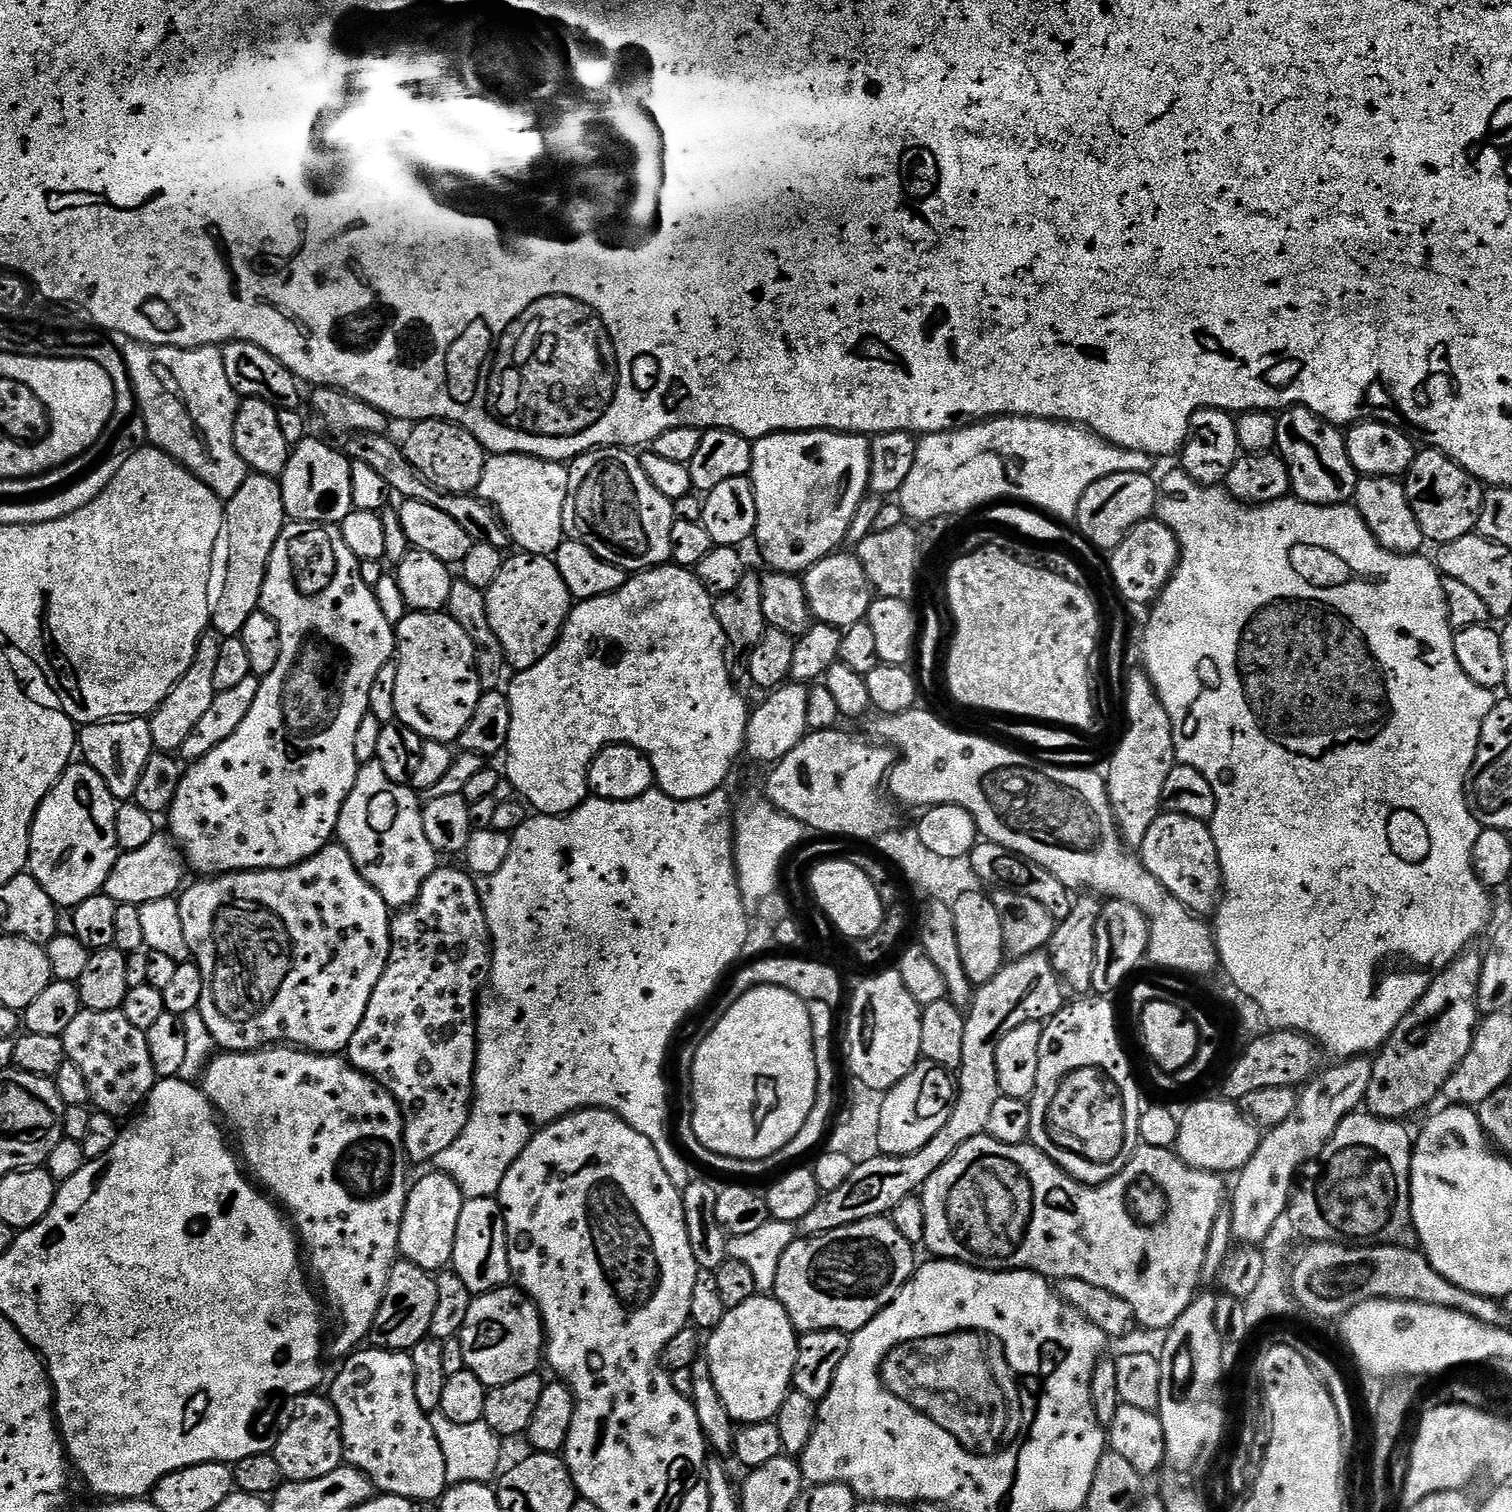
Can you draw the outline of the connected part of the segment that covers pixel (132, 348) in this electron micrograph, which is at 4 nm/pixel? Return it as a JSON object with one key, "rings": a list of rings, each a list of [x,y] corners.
{"rings":[[[128,342],[123,345],[122,355],[132,379],[139,415],[144,415],[144,428],[152,439],[149,440],[151,447],[160,448],[187,472],[194,473],[221,500],[227,502],[234,498],[234,494],[238,494],[238,486],[246,482],[250,469],[234,450],[234,422],[240,400],[226,378],[226,366],[222,366],[223,351],[216,346],[154,348],[151,344]]]}

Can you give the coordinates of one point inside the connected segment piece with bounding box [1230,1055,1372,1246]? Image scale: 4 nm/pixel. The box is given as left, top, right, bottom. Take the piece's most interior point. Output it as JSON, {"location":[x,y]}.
{"location":[1264,1187]}

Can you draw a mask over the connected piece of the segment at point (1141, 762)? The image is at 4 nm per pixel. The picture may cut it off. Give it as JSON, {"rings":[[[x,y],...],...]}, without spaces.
{"rings":[[[1132,676],[1131,684],[1129,708],[1132,715],[1132,732],[1127,735],[1128,740],[1111,753],[1112,761],[1108,764],[1108,772],[1106,771],[1106,783],[1108,801],[1120,836],[1129,849],[1139,850],[1146,838],[1146,830],[1150,830],[1150,826],[1154,826],[1156,819],[1162,815],[1162,786],[1166,786],[1166,777],[1178,761],[1170,716],[1165,715],[1163,708],[1156,703],[1156,697],[1144,677]]]}

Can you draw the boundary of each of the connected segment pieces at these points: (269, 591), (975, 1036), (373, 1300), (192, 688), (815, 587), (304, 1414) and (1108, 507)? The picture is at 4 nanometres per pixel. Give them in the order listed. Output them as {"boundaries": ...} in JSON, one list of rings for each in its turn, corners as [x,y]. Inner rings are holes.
{"boundaries":[[[[285,523],[282,534],[270,554],[266,582],[262,586],[260,595],[260,608],[270,618],[276,620],[280,631],[278,666],[274,666],[270,674],[262,677],[258,698],[254,698],[254,706],[250,706],[250,714],[246,714],[242,726],[238,726],[238,730],[234,730],[234,734],[230,734],[226,742],[214,746],[210,754],[206,754],[201,760],[189,763],[183,769],[178,782],[178,794],[174,794],[174,802],[166,813],[169,828],[167,831],[176,847],[180,849],[181,857],[191,871],[193,868],[194,871],[200,872],[196,874],[204,878],[226,872],[261,872],[264,868],[270,870],[293,868],[295,864],[301,864],[303,860],[310,859],[325,846],[333,843],[340,811],[350,790],[354,790],[354,782],[361,765],[354,758],[354,734],[358,734],[358,725],[362,723],[362,718],[369,715],[370,689],[374,686],[374,678],[378,678],[378,670],[382,670],[382,666],[393,663],[398,651],[395,627],[390,622],[386,622],[386,617],[378,606],[374,589],[366,586],[366,582],[362,582],[360,561],[346,546],[343,534],[335,524]]],[[[1035,952],[1021,960],[1005,963],[1000,972],[994,974],[994,978],[990,978],[988,984],[979,985],[972,997],[972,1006],[967,1009],[964,1017],[962,1062],[958,1069],[960,1080],[958,1076],[956,1102],[952,1105],[952,1113],[946,1122],[946,1126],[942,1126],[942,1130],[938,1130],[938,1134],[934,1138],[930,1138],[930,1142],[914,1154],[909,1156],[879,1154],[868,1162],[857,1164],[850,1174],[850,1178],[846,1182],[842,1182],[842,1186],[838,1186],[838,1190],[830,1190],[821,1195],[818,1206],[814,1206],[814,1210],[810,1210],[810,1214],[806,1214],[806,1218],[798,1221],[799,1235],[807,1238],[830,1234],[830,1230],[838,1230],[842,1226],[850,1226],[854,1222],[862,1222],[875,1216],[884,1216],[891,1213],[892,1208],[898,1206],[898,1202],[919,1193],[923,1189],[924,1183],[930,1178],[930,1174],[934,1174],[934,1170],[938,1170],[938,1166],[947,1162],[958,1150],[958,1146],[970,1142],[970,1138],[985,1135],[990,1122],[990,1109],[994,1107],[994,1102],[998,1102],[998,1098],[1002,1095],[998,1086],[998,1066],[996,1065],[998,1042],[1002,1042],[1002,1038],[1006,1038],[1006,1034],[1010,1034],[1010,1030],[1022,1026],[1022,1022],[1030,1022],[1031,1020],[1047,1022],[1051,1020],[1052,1016],[1058,1014],[1066,1003],[1064,992],[1066,993],[1066,988],[1060,979],[1060,975],[1054,970],[1051,959],[1044,952]]],[[[269,1046],[255,1052],[221,1051],[208,1063],[208,1069],[205,1070],[202,1077],[202,1091],[222,1117],[234,1144],[234,1139],[236,1139],[235,1147],[238,1149],[239,1159],[247,1175],[290,1217],[290,1223],[302,1245],[303,1255],[306,1257],[307,1271],[318,1288],[318,1283],[320,1283],[320,1288],[324,1291],[323,1303],[330,1316],[330,1311],[332,1311],[332,1316],[336,1319],[336,1341],[333,1344],[331,1341],[330,1352],[340,1356],[339,1358],[351,1356],[372,1335],[374,1318],[378,1314],[378,1306],[382,1306],[390,1270],[398,1259],[399,1231],[402,1228],[410,1189],[410,1179],[408,1180],[410,1161],[408,1151],[404,1148],[404,1115],[400,1112],[395,1098],[384,1091],[375,1080],[371,1080],[365,1072],[359,1072],[357,1068],[353,1068],[343,1055],[305,1052],[291,1046]]],[[[215,631],[205,632],[204,637],[198,642],[198,650],[194,654],[194,662],[186,674],[182,674],[180,681],[170,690],[170,694],[156,707],[148,720],[150,734],[152,735],[152,747],[157,752],[169,754],[179,753],[182,742],[194,730],[196,723],[206,715],[210,702],[214,702],[217,692],[214,690],[214,669],[218,662],[218,650],[221,637]]],[[[844,550],[819,560],[813,568],[803,573],[802,583],[806,590],[808,605],[813,617],[821,624],[829,624],[841,630],[854,626],[868,615],[868,607],[874,599],[873,589],[862,570],[862,562],[854,554],[848,556]]],[[[320,1395],[297,1396],[291,1401],[292,1417],[281,1430],[280,1437],[276,1440],[276,1449],[271,1449],[271,1456],[277,1460],[285,1481],[310,1482],[326,1478],[326,1474],[338,1470],[344,1464],[342,1426],[338,1410],[334,1410],[327,1395]]],[[[1131,472],[1130,474],[1114,474],[1110,478],[1102,478],[1082,494],[1080,505],[1074,517],[1074,524],[1080,527],[1080,532],[1096,547],[1096,550],[1106,549],[1116,544],[1120,536],[1125,537],[1133,525],[1149,519],[1158,508],[1158,484],[1146,472]]]]}

